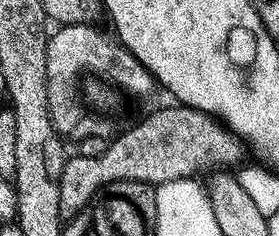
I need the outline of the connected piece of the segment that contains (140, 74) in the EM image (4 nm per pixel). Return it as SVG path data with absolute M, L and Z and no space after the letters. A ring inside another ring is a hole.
M86 22L74 24L73 26L57 25L56 30L51 31L48 39L48 111L52 117L52 122L56 125L56 129L64 136L68 136L68 133L80 122L80 98L82 102L80 77L83 74L92 74L88 76L95 76L97 79L111 84L117 91L123 92L125 90L132 98L144 98L152 89L157 89L158 86L150 71L119 40L113 37L107 29L104 31L97 28L97 25Z

